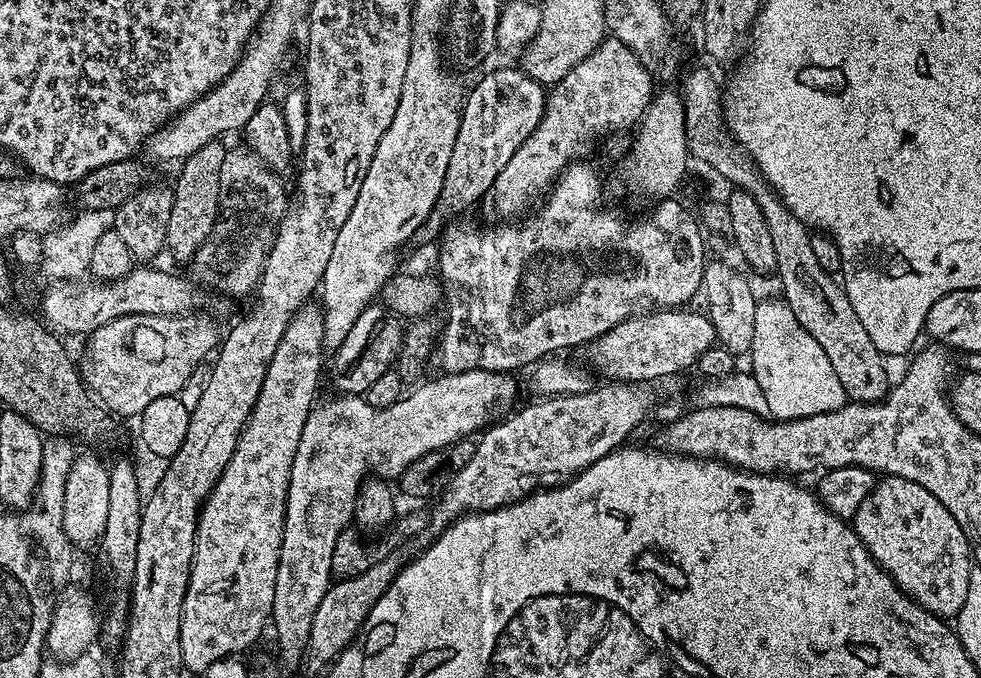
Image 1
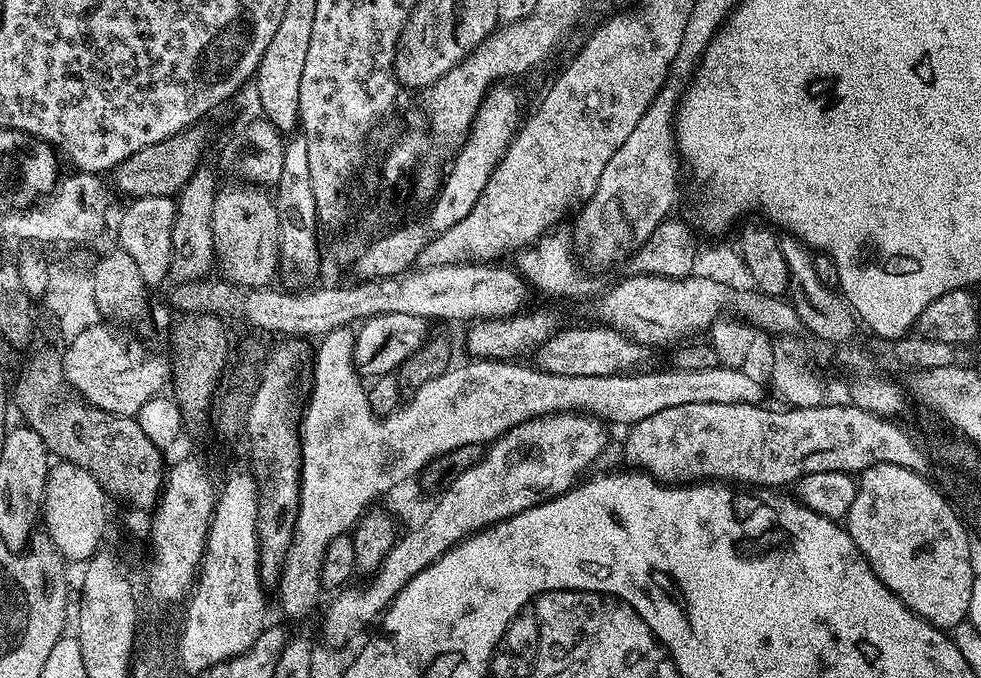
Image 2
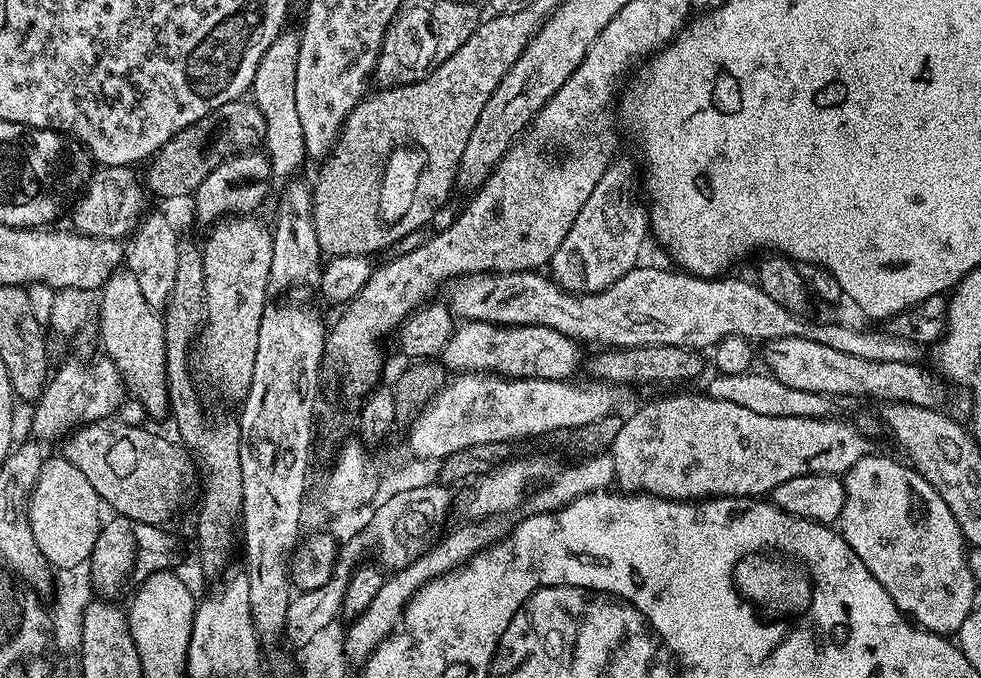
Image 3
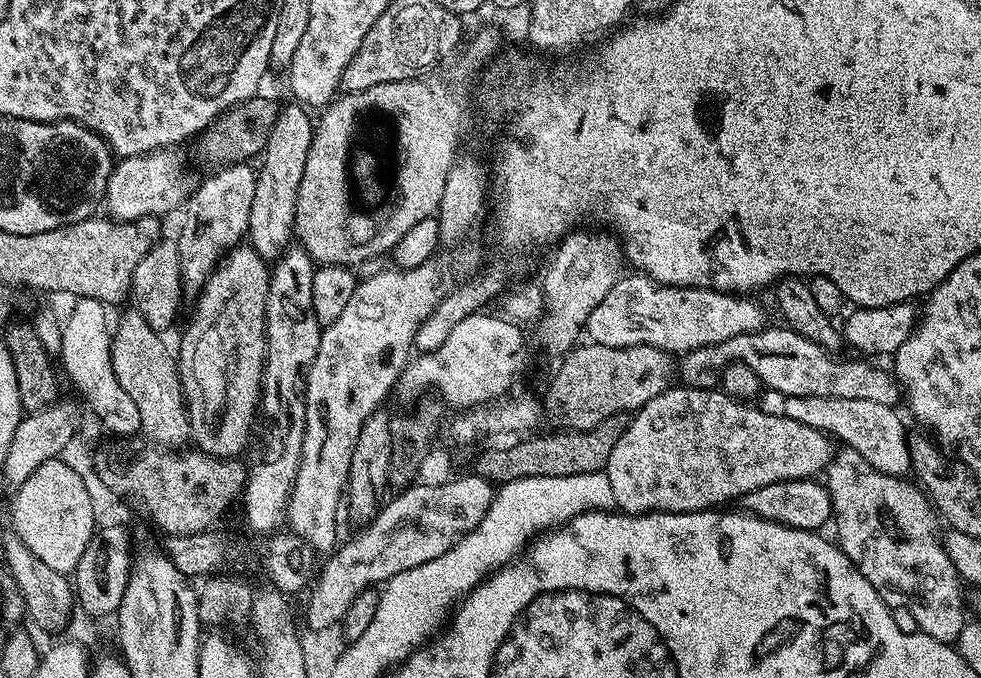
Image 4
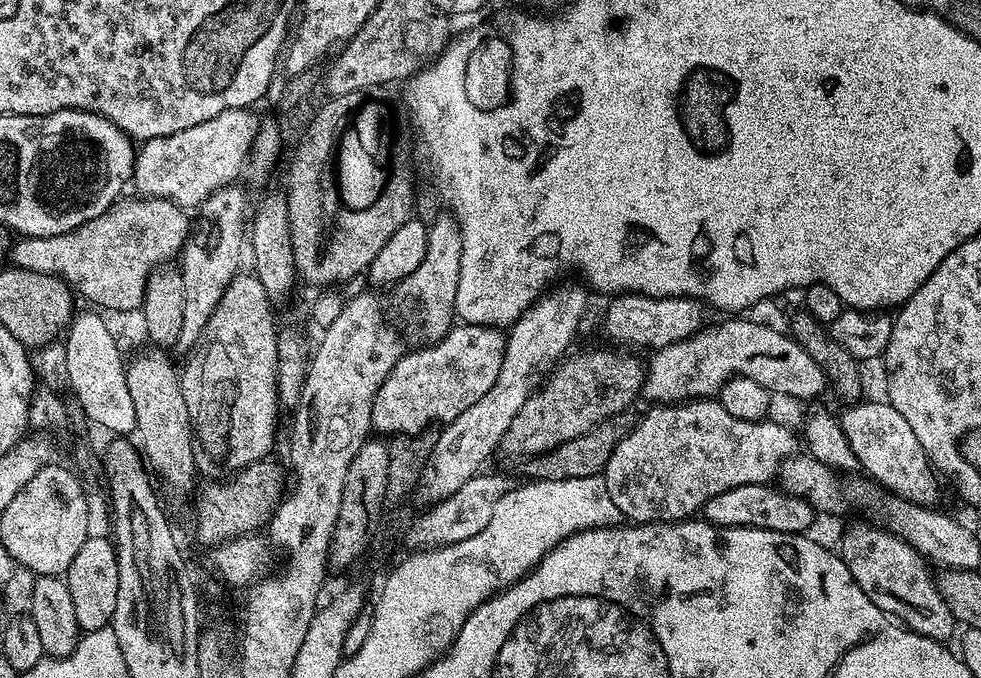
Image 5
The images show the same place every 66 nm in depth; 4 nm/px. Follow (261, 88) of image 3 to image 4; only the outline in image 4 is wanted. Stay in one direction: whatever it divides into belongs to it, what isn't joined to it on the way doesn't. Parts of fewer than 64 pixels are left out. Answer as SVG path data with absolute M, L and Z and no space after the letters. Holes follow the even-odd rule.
M299 102L285 103L281 107L270 130L269 140L262 153L261 164L258 164L256 185L254 186L254 202L250 202L250 222L247 239L250 247L266 262L280 259L280 253L288 249L294 240L296 226L296 199L298 186L302 180L302 170L306 166L306 154L310 152L313 117L309 109Z

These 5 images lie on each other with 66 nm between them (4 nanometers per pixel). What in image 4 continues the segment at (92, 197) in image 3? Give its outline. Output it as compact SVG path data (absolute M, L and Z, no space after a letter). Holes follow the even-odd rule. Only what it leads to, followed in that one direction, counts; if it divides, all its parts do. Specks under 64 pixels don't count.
M157 150L154 152L145 152L143 156L125 156L113 167L108 185L102 197L103 207L108 207L107 215L113 220L137 220L143 216L163 217L163 212L168 212L172 207L183 205L187 201L190 192L184 183L188 176L184 173L184 168L180 165L180 156L178 151Z

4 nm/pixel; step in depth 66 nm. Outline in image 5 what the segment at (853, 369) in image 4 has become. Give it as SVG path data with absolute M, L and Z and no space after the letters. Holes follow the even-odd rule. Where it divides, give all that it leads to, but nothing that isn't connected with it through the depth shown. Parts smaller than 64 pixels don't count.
M724 318L717 328L701 327L699 331L685 340L676 341L672 345L655 349L651 353L652 361L646 364L643 399L648 399L653 405L679 404L685 400L702 400L712 398L728 380L735 376L752 378L768 392L780 396L793 396L796 400L812 400L823 388L826 388L826 377L822 366L797 340L792 339L787 331L779 332L768 324L759 324L748 318Z

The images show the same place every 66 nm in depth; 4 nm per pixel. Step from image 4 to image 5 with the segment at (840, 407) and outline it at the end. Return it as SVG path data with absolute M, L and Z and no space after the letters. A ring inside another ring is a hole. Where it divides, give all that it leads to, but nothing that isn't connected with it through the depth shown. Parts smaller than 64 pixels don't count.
M886 400L866 401L849 405L849 409L840 416L843 432L851 444L857 463L885 491L924 507L935 505L940 492L936 480L938 478L931 460L915 437L910 422Z

